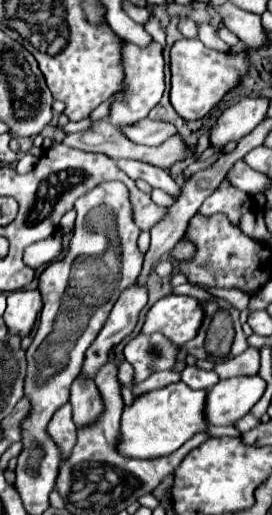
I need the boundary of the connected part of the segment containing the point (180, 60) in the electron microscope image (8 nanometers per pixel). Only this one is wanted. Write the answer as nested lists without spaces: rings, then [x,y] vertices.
[[[180,39],[170,49],[170,73],[172,73],[172,87],[170,87],[170,103],[174,111],[186,119],[194,121],[204,117],[220,99],[222,95],[232,89],[238,79],[248,69],[246,55],[230,55],[208,49],[200,39]]]

